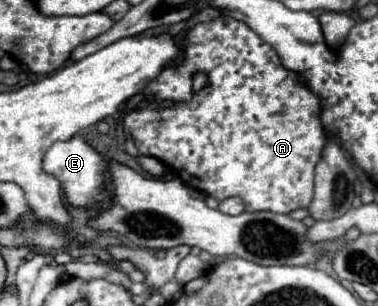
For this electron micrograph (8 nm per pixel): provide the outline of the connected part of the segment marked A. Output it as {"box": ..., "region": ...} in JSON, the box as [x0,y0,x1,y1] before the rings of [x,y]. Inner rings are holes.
{"box":[123,16,327,214],"region":[[[219,16],[211,22],[197,24],[189,30],[185,44],[187,64],[183,62],[175,68],[165,68],[159,78],[145,88],[145,94],[157,100],[175,100],[177,106],[167,110],[133,110],[123,120],[123,126],[131,132],[139,152],[169,164],[187,186],[197,188],[219,202],[237,196],[251,212],[271,210],[277,214],[307,208],[313,194],[313,172],[327,142],[319,120],[319,98],[297,74],[285,70],[277,52],[241,20]],[[201,70],[209,74],[209,86],[193,94],[191,76]]]}

